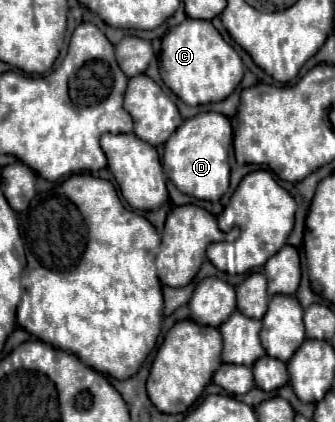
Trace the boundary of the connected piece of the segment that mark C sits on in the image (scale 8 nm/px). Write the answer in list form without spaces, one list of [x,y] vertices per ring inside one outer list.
[[[186,18],[162,38],[160,76],[164,84],[188,106],[220,102],[228,98],[244,76],[244,66],[236,50],[220,36],[208,20]]]

